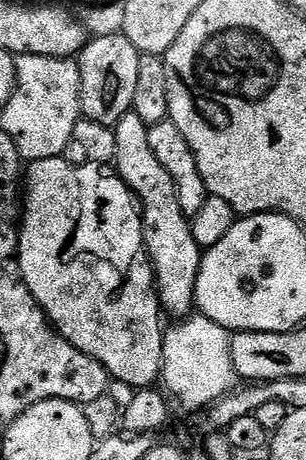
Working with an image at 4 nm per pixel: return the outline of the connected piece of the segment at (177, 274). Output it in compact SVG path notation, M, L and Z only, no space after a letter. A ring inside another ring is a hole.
M133 113L120 117L120 121L113 128L116 133L116 157L113 166L116 173L128 186L134 190L134 196L142 205L142 232L146 238L146 253L150 256L150 262L154 264L154 277L158 285L158 299L162 303L163 312L167 316L175 315L175 320L181 321L195 310L194 294L196 293L196 281L200 273L200 265L204 254L203 248L196 245L196 237L192 237L190 219L180 209L180 197L176 197L176 185L172 185L172 177L160 165L160 160L152 154L148 146L148 133L150 128L140 117Z

